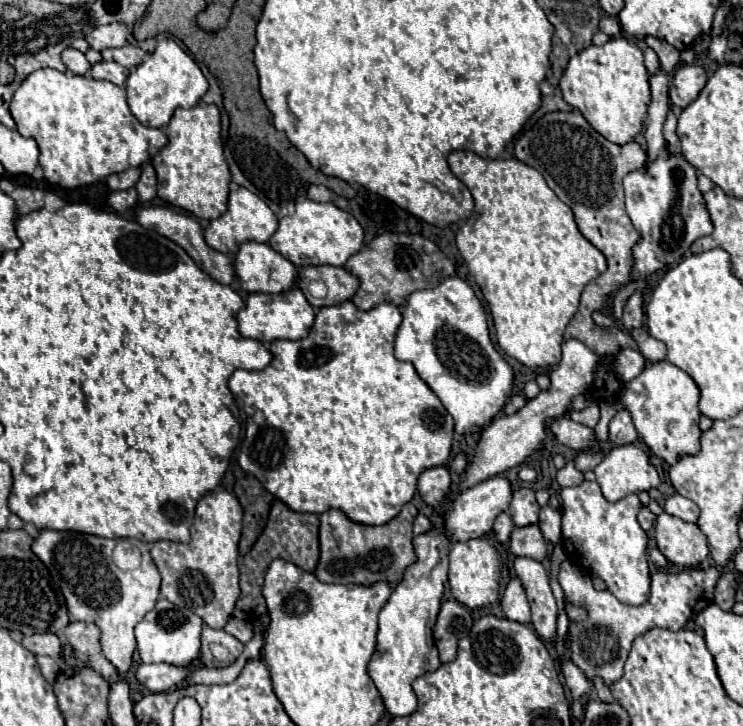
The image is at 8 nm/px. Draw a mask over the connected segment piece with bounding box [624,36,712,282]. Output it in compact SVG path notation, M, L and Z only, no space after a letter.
M646 38L646 44L658 54L662 70L650 76L650 88L652 88L652 104L648 106L648 116L646 116L646 144L648 144L648 160L646 160L646 170L644 170L644 178L642 182L646 182L646 186L634 186L632 182L628 182L628 186L624 186L626 192L626 212L634 224L634 228L640 232L640 240L634 244L632 248L632 272L630 272L630 280L642 280L652 276L656 270L674 264L678 260L682 260L684 252L690 248L690 244L712 232L712 222L710 216L704 208L704 198L696 186L696 170L692 164L688 164L682 156L676 156L672 152L668 152L666 148L666 140L662 134L662 126L666 120L666 112L670 108L668 102L668 80L670 80L670 72L678 66L680 62L680 52L666 44L664 40Z

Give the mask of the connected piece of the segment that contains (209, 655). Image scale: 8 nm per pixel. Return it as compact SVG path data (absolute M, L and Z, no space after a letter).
M210 626L202 628L202 650L200 660L206 668L226 668L236 662L242 654L244 644L224 630L214 630Z

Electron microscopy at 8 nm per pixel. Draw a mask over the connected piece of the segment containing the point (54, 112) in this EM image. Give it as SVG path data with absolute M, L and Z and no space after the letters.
M42 68L14 92L10 114L20 134L38 142L40 166L50 184L80 188L110 174L142 166L168 142L158 128L142 126L126 104L126 90L106 80Z

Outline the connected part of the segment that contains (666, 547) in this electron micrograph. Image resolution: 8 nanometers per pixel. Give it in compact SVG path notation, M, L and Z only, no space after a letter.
M666 512L656 520L656 546L668 562L680 568L700 566L708 558L708 542L700 528Z

